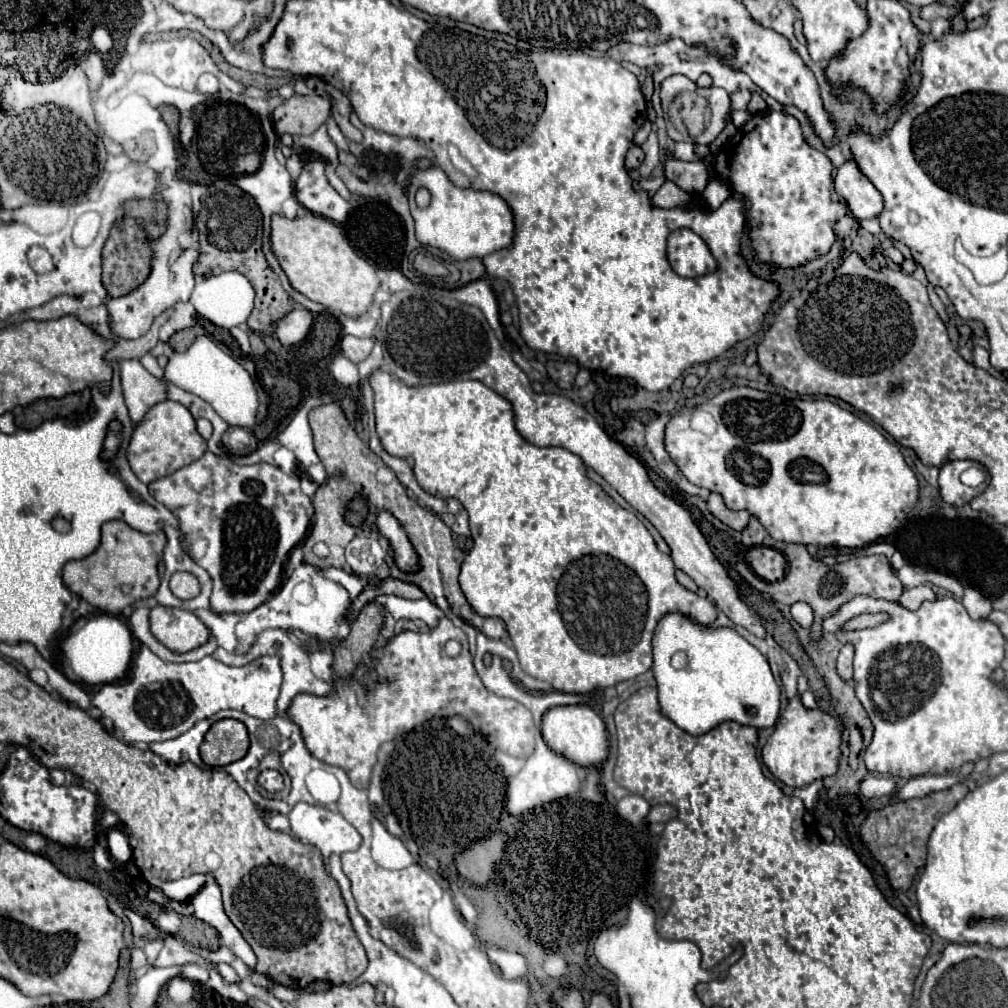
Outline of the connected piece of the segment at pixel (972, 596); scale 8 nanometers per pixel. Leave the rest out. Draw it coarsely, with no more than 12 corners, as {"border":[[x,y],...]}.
{"border":[[967,588],[961,602],[973,620],[991,612],[989,602],[975,588]]}

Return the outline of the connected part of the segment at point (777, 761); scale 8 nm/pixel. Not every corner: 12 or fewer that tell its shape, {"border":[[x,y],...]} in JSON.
{"border":[[787,702],[763,746],[775,778],[803,788],[833,776],[841,722]]}

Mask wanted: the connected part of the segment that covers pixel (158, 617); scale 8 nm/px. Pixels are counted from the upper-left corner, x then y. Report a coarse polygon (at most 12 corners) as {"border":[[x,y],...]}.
{"border":[[181,608],[151,610],[153,636],[173,652],[209,640],[209,628]]}

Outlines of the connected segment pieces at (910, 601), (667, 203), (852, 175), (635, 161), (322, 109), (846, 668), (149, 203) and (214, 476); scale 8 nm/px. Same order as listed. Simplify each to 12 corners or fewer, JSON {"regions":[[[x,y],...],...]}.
{"regions":[[[929,586],[903,590],[899,604],[907,610],[935,600],[937,594]],[[669,180],[651,198],[657,208],[687,208],[693,198]],[[853,160],[835,176],[835,192],[857,220],[883,210],[879,190]],[[639,146],[627,152],[625,168],[639,168],[645,154]],[[291,96],[273,110],[277,134],[313,134],[331,116],[323,96]],[[845,644],[837,658],[843,680],[853,678],[853,644]],[[129,200],[103,248],[107,296],[139,288],[151,240],[165,232],[161,200]],[[205,452],[151,482],[243,614],[283,580],[311,498],[273,464]]]}

